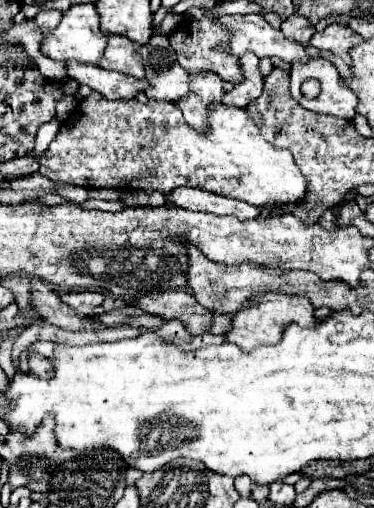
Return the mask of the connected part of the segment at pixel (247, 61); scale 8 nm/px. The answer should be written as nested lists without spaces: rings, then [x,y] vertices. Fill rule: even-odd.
[[[243,54],[243,58],[239,58],[239,66],[243,66],[243,82],[235,84],[233,90],[223,96],[225,106],[247,108],[247,104],[261,94],[263,76],[257,64],[259,64],[259,58],[255,58],[255,54]]]

